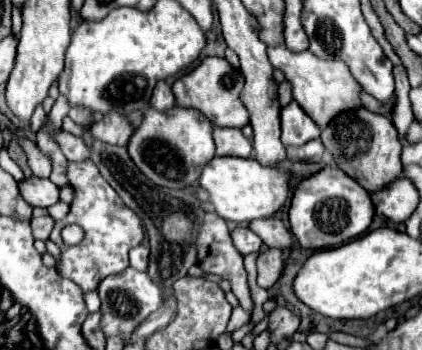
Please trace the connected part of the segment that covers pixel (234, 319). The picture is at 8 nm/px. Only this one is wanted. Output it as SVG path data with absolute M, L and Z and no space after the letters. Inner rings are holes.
M235 306L233 314L231 314L231 320L229 320L229 326L227 326L227 332L231 334L233 330L237 330L241 326L247 326L249 322L251 322L251 314L247 310L243 310L241 306Z

